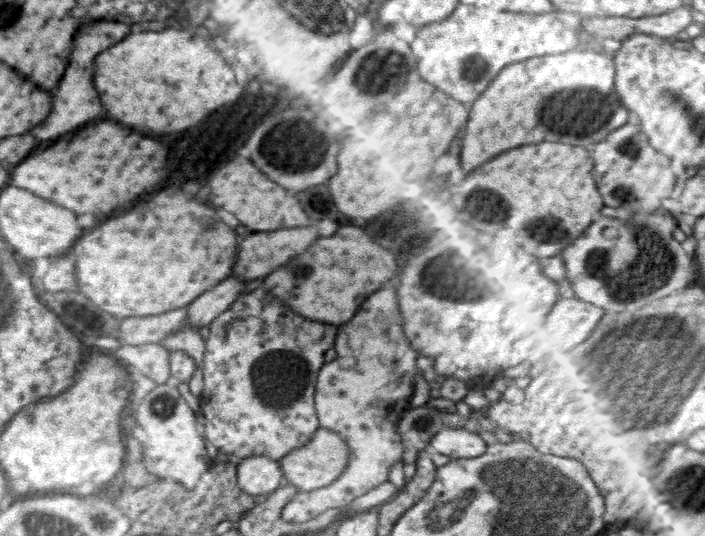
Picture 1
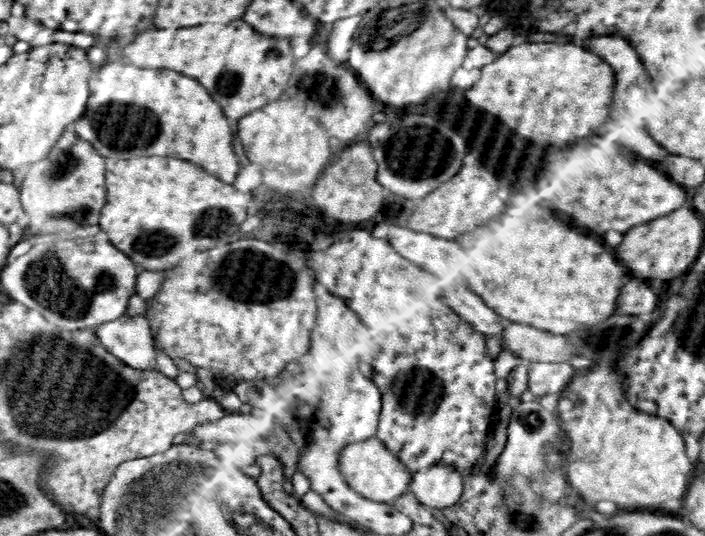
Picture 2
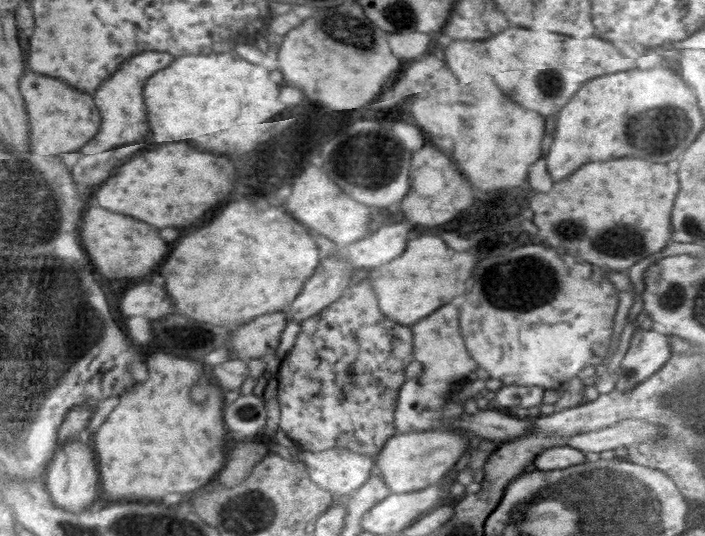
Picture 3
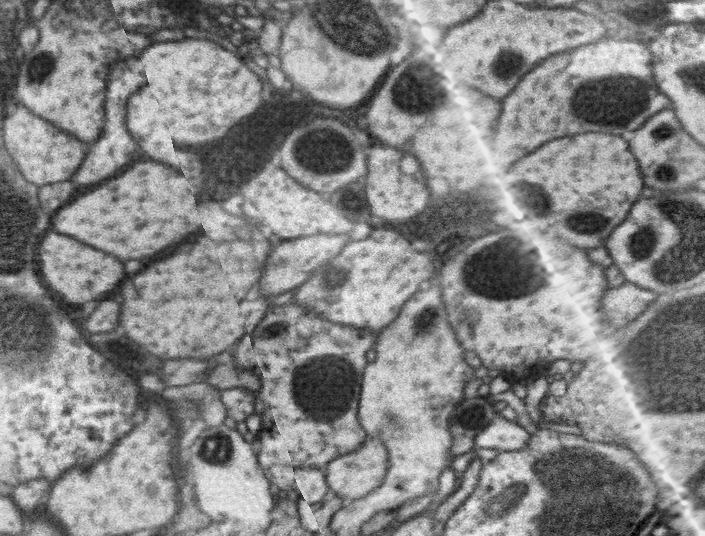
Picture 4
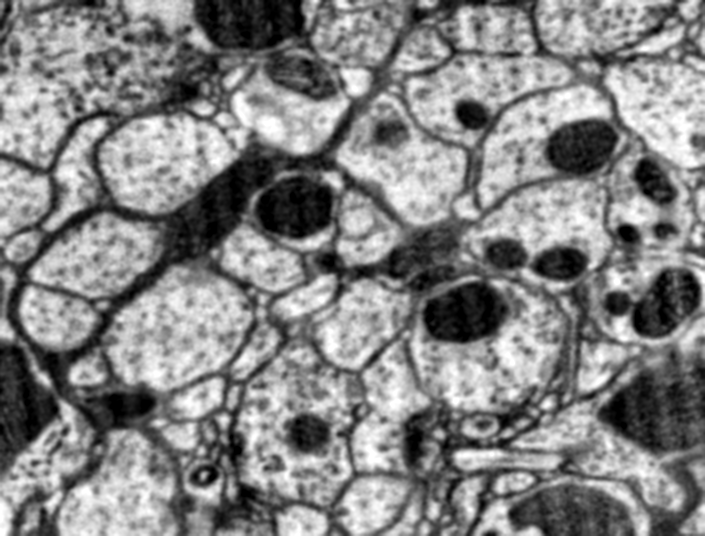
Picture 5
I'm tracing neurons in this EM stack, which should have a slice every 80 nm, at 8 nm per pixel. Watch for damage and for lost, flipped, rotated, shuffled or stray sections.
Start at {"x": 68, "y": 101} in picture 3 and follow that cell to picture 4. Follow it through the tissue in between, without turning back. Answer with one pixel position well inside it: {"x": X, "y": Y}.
{"x": 47, "y": 155}

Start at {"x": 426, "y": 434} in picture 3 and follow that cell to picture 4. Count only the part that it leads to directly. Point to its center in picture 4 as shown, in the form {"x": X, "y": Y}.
{"x": 352, "y": 476}

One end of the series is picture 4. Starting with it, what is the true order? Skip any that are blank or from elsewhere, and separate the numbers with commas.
4, 1, 2, 5, 3

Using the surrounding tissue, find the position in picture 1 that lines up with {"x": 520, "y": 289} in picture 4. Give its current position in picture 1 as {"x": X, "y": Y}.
{"x": 482, "y": 294}

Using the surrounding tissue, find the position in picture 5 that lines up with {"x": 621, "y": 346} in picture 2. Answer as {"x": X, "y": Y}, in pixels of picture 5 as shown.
{"x": 102, "y": 415}

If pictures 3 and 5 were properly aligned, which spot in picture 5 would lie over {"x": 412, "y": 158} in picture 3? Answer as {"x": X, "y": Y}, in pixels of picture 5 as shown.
{"x": 341, "y": 200}

